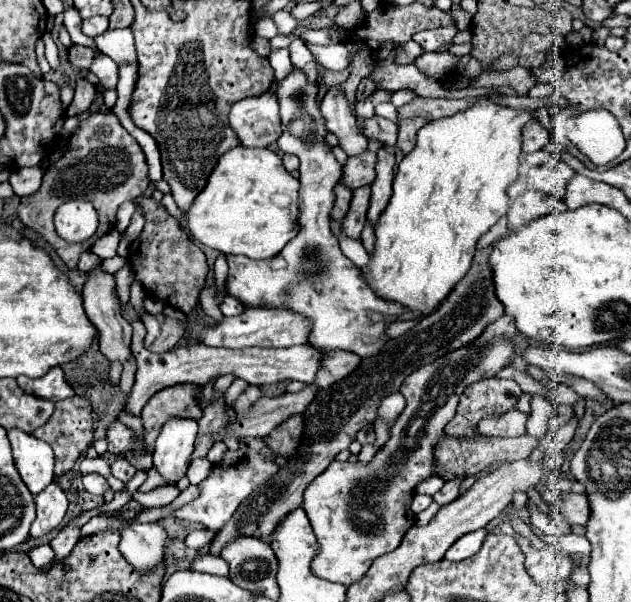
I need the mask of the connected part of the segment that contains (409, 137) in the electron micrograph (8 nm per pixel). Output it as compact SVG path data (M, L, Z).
M408 118L408 120L400 120L400 122L398 122L400 130L398 130L398 144L396 144L396 146L398 146L404 154L408 154L408 152L414 150L416 132L418 132L424 124L428 124L428 120L424 120L424 118Z

